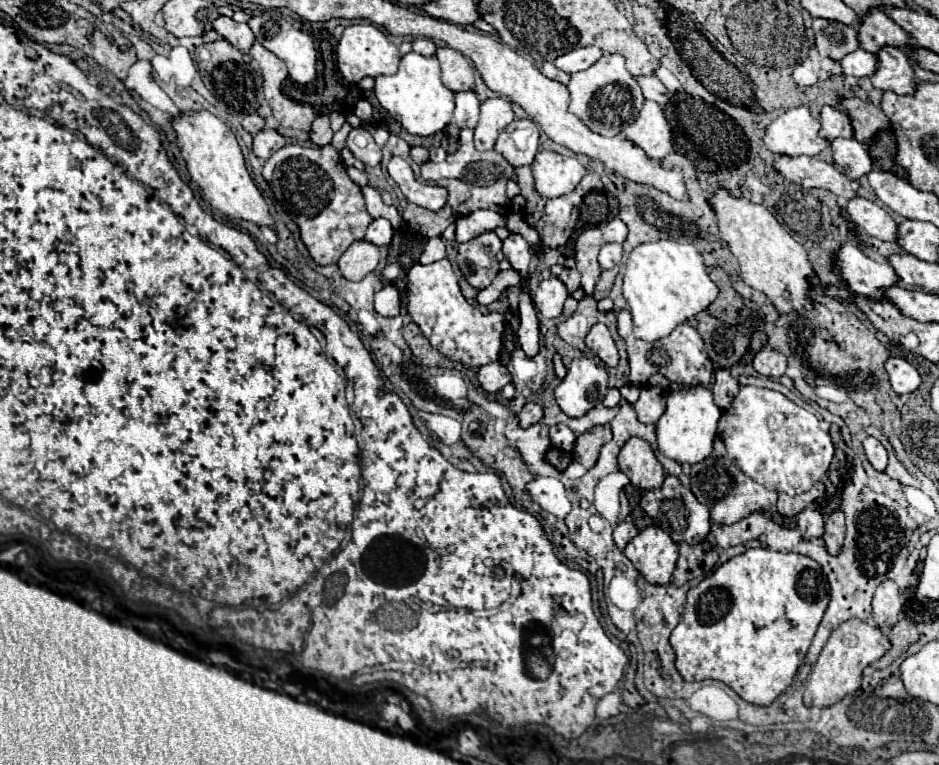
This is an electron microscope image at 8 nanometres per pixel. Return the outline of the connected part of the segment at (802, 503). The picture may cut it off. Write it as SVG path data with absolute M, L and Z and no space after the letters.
M815 483L813 489L801 493L801 495L787 495L787 493L781 493L779 495L779 501L777 501L777 511L781 515L787 515L787 517L793 517L797 515L801 509L809 507L817 497L821 497L825 493L825 487L823 483Z

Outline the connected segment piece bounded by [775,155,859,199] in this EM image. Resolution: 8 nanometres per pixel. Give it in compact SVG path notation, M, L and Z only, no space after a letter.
M779 155L775 169L797 185L827 189L843 199L855 199L859 191L859 181L847 177L833 163L825 163L817 157L787 157Z

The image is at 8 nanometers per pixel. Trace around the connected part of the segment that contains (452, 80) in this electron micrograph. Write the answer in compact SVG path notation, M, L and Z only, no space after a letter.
M439 47L435 55L443 69L445 87L449 87L453 93L473 89L473 67L459 51L451 47Z

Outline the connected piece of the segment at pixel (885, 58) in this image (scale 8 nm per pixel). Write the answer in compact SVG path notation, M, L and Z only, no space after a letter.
M881 49L877 53L879 69L873 73L873 87L883 91L895 91L897 95L913 95L915 93L915 75L909 55L903 49Z

